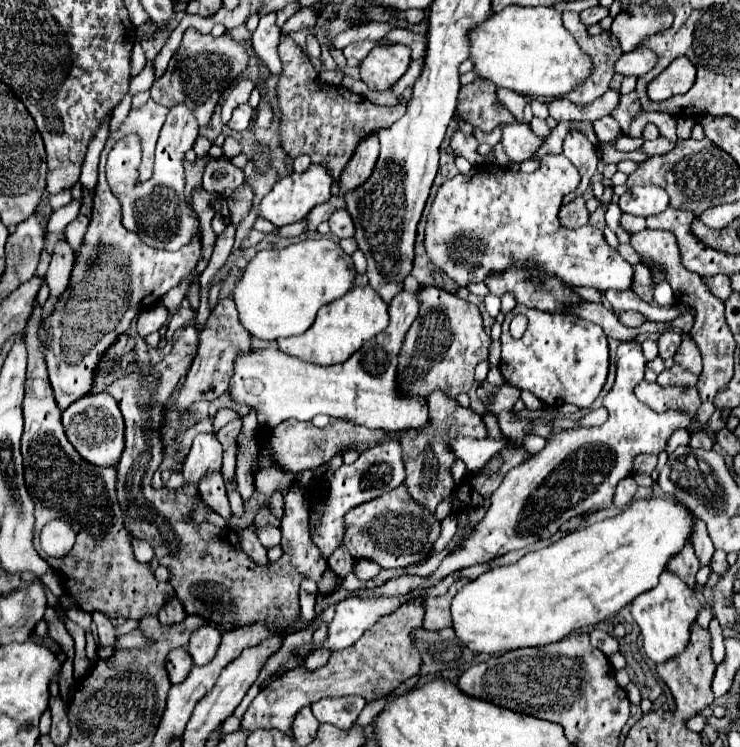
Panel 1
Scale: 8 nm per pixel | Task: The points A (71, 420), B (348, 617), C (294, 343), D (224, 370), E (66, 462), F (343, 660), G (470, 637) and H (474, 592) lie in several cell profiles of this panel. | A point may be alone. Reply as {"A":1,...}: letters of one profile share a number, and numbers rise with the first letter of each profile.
{"A":1,"B":2,"C":3,"D":4,"E":5,"F":6,"G":7,"H":7}

